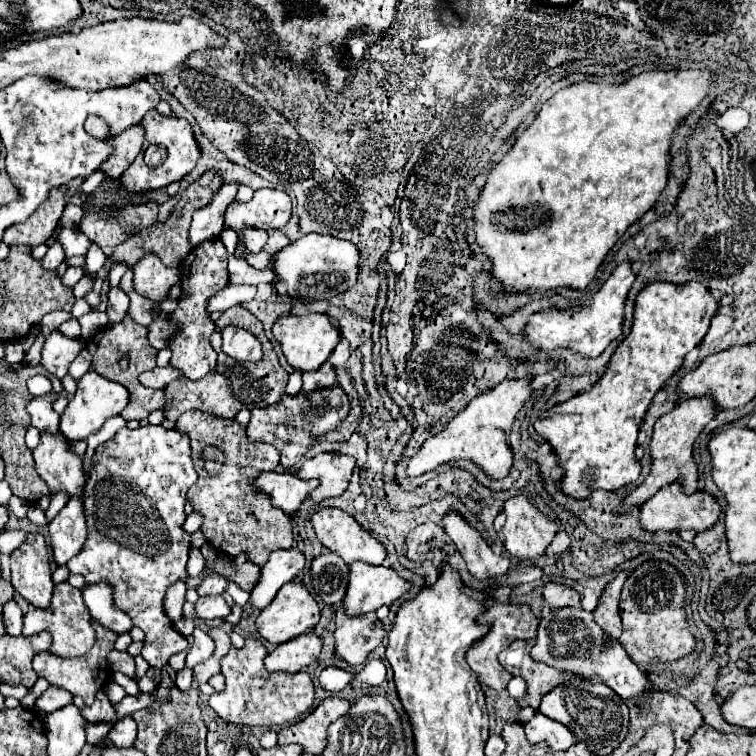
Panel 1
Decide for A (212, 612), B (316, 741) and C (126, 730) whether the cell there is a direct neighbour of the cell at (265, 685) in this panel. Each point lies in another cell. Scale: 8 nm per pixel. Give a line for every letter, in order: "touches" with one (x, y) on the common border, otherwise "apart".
A: apart
B: touches (298, 721)
C: apart

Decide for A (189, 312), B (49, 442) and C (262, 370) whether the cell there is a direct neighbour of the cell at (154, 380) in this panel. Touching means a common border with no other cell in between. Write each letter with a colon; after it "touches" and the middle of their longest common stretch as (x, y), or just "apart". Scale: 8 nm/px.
A: touches (177, 368)
B: apart
C: touches (172, 380)

